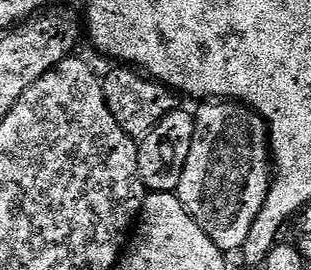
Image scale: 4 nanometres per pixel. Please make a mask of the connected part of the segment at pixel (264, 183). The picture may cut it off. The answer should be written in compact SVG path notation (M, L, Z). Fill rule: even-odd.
M206 101L194 116L194 136L184 173L176 192L184 209L204 229L204 233L222 252L242 247L252 229L254 219L262 211L272 182L270 133L266 122L244 103L233 101Z

